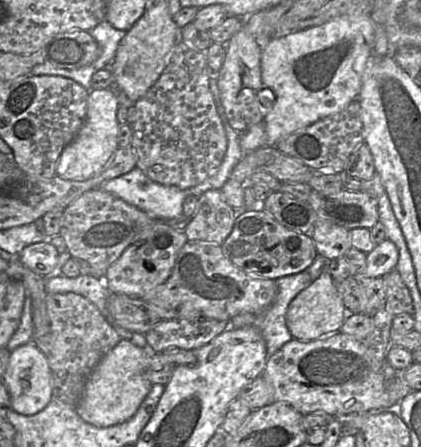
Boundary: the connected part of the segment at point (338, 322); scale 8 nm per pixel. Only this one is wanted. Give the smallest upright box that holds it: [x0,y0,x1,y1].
[286,264,347,341]

